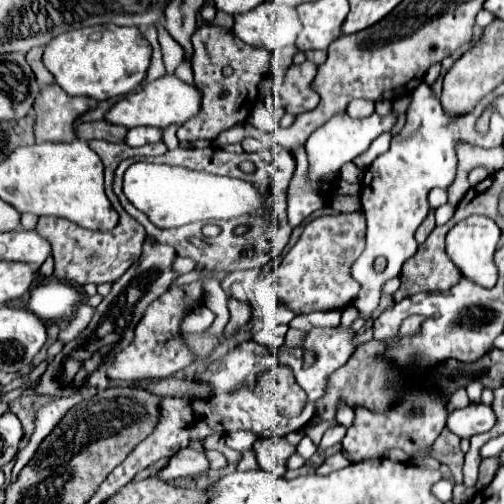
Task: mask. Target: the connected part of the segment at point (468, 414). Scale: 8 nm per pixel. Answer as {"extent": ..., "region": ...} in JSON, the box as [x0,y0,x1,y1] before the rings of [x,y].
{"extent":[446,404,496,438],"region":[[[468,404],[466,408],[460,408],[448,414],[446,428],[450,428],[450,432],[454,432],[460,438],[470,438],[474,434],[490,430],[494,422],[496,422],[496,416],[490,406]]]}

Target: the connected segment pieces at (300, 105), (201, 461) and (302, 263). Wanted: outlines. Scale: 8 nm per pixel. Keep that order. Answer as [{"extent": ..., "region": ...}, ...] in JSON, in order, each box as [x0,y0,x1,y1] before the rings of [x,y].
[{"extent":[282,60,320,114],"region":[[[306,60],[300,66],[290,66],[284,80],[284,90],[282,90],[282,106],[288,114],[304,114],[310,112],[312,108],[318,106],[320,96],[310,90],[310,80],[308,70],[316,70],[316,64]]]},{"extent":[158,448,210,480],"region":[[[184,448],[182,452],[178,452],[176,456],[170,458],[170,464],[166,470],[162,470],[158,474],[158,478],[162,480],[174,480],[174,478],[182,478],[182,476],[194,476],[194,474],[204,474],[210,468],[208,458],[204,452],[192,450],[192,448]]]},{"extent":[273,212,366,314],"region":[[[362,212],[314,218],[273,273],[278,274],[281,303],[294,314],[338,310],[352,304],[360,284],[350,276],[350,266],[364,250],[364,232],[366,220]]]}]

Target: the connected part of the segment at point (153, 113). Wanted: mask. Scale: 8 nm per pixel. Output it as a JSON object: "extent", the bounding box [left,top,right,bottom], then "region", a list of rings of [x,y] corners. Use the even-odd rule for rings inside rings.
{"extent":[106,74,200,128],"region":[[[164,74],[162,78],[148,82],[144,88],[126,94],[122,100],[118,100],[108,112],[106,120],[110,124],[118,124],[124,128],[136,128],[136,126],[154,126],[154,128],[166,128],[168,124],[182,124],[196,116],[200,110],[200,94],[190,84],[182,82],[174,74]]]}

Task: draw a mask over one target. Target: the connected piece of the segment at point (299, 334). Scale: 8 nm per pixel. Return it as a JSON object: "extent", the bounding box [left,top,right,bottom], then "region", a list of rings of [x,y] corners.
{"extent":[284,328,306,348],"region":[[[290,328],[288,334],[286,334],[286,344],[284,346],[288,346],[288,348],[300,348],[304,338],[306,338],[306,332],[296,330],[296,328]]]}

